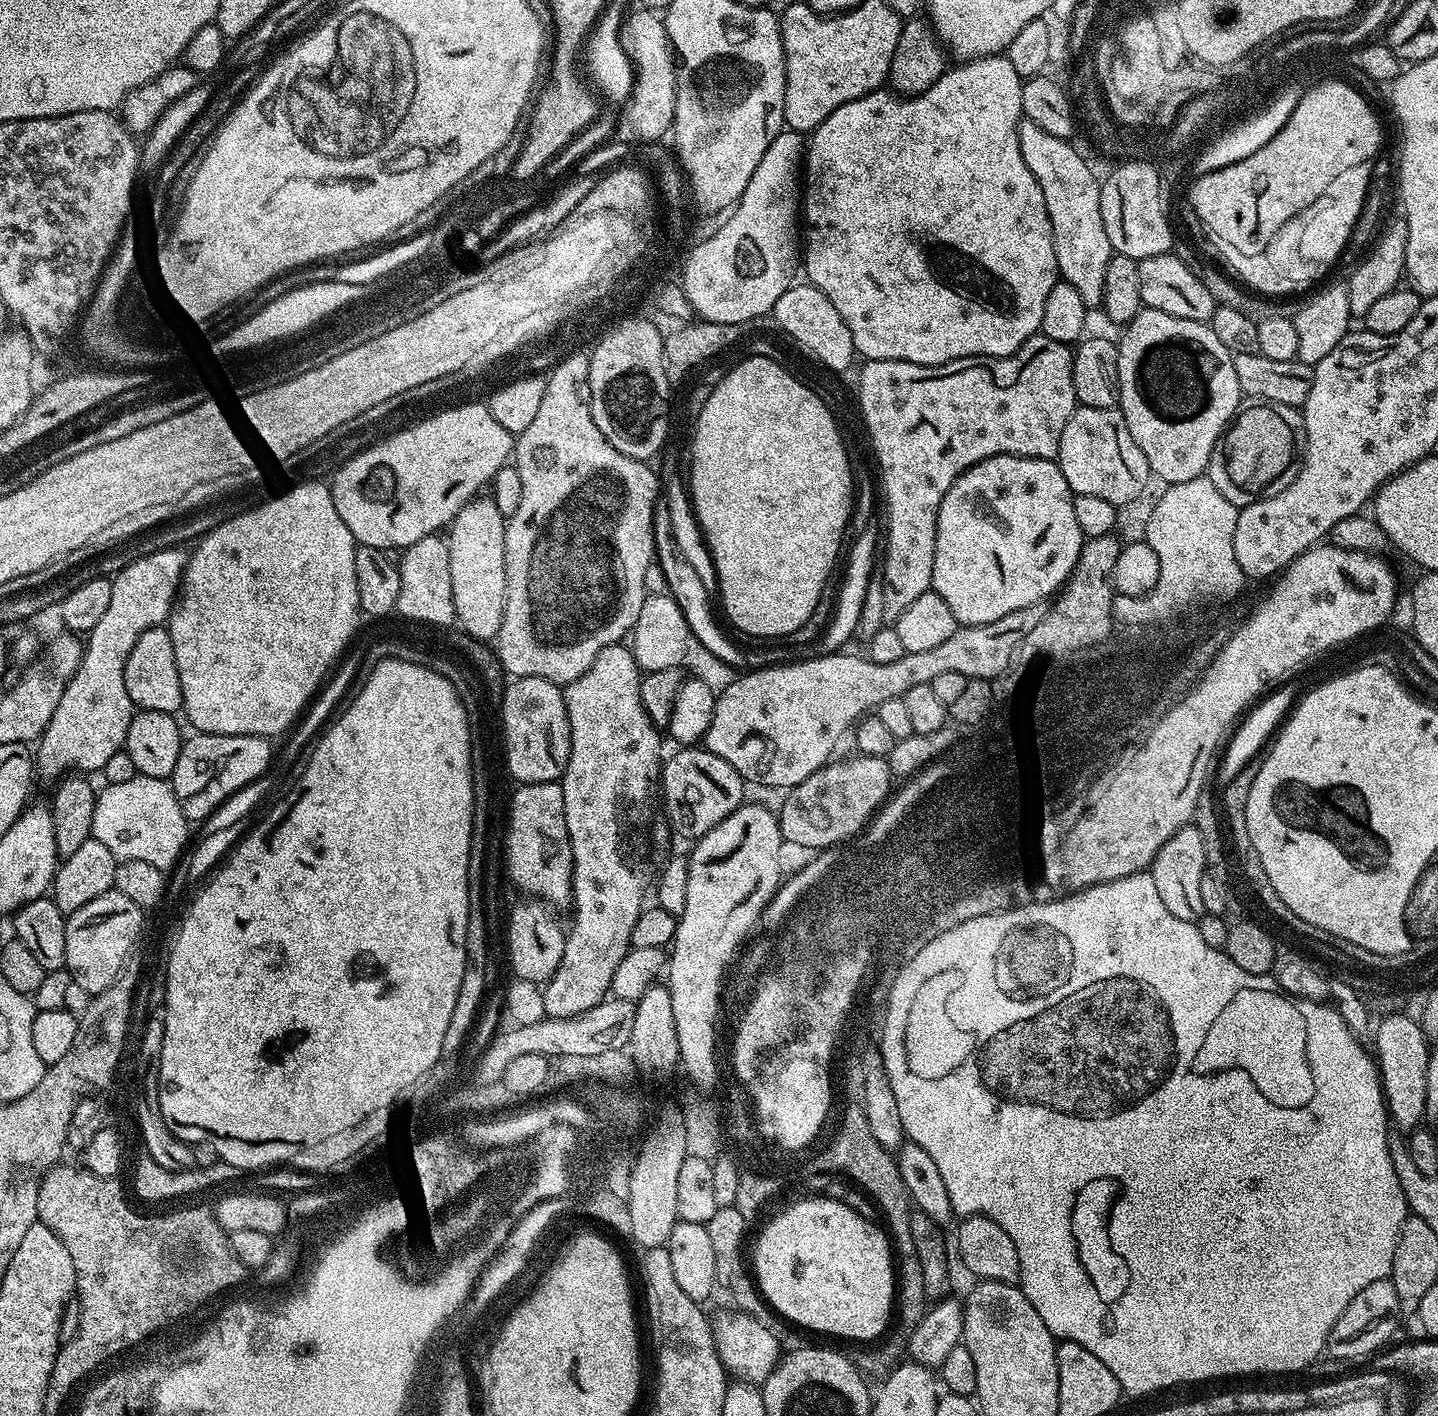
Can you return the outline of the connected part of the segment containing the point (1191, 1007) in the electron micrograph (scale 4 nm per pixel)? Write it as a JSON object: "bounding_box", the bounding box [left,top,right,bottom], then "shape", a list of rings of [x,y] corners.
{"bounding_box":[883,870,1410,1396],"shape":[[[1145,870],[1145,871],[1143,871],[1143,872],[1135,872],[1135,873],[1134,873],[1134,874],[1130,874],[1130,875],[1129,875],[1129,876],[1127,876],[1127,877],[1126,877],[1126,878],[1118,878],[1118,879],[1117,879],[1117,880],[1111,880],[1111,881],[1110,881],[1110,882],[1106,882],[1106,883],[1105,883],[1105,884],[1095,884],[1095,885],[1094,885],[1094,886],[1090,886],[1090,887],[1089,887],[1089,888],[1085,888],[1085,889],[1084,889],[1084,891],[1082,891],[1082,892],[1074,892],[1074,893],[1072,893],[1072,895],[1070,895],[1070,896],[1061,896],[1061,897],[1060,897],[1060,899],[1059,899],[1059,900],[1049,900],[1049,899],[1047,899],[1047,898],[1044,898],[1044,899],[1041,899],[1041,900],[1042,900],[1042,902],[1041,902],[1041,904],[1024,904],[1024,905],[1022,905],[1022,906],[1021,906],[1021,908],[1019,908],[1019,906],[1013,906],[1013,907],[1010,907],[1010,908],[1008,908],[1008,909],[1006,909],[1006,910],[1005,910],[1005,911],[1004,911],[1004,912],[996,912],[996,913],[990,913],[990,914],[986,914],[986,915],[985,915],[985,916],[984,916],[984,917],[976,917],[976,918],[970,918],[970,920],[969,920],[969,921],[966,921],[966,922],[962,922],[962,924],[961,924],[961,925],[958,925],[958,926],[954,926],[954,928],[953,928],[953,929],[952,929],[952,930],[947,930],[947,932],[946,932],[946,933],[942,933],[942,934],[938,934],[938,936],[937,936],[937,937],[935,937],[935,938],[934,938],[934,939],[933,939],[933,940],[932,940],[932,941],[930,941],[930,942],[929,942],[929,944],[928,944],[928,945],[926,945],[926,946],[923,946],[923,948],[922,948],[922,950],[920,950],[920,951],[919,951],[919,952],[918,952],[918,954],[916,954],[916,955],[915,955],[915,956],[914,956],[914,958],[911,958],[911,960],[910,960],[910,961],[908,961],[908,962],[906,962],[906,964],[905,964],[905,966],[904,966],[904,968],[903,968],[903,969],[901,969],[901,971],[900,971],[900,974],[899,974],[899,979],[898,979],[898,982],[897,982],[897,983],[896,983],[896,984],[895,984],[895,985],[893,985],[893,987],[892,987],[892,994],[891,994],[891,999],[890,999],[890,1006],[888,1006],[888,1007],[886,1007],[886,1008],[885,1008],[885,1014],[887,1014],[887,1016],[888,1016],[888,1018],[887,1018],[887,1021],[886,1021],[886,1028],[885,1028],[885,1030],[884,1030],[884,1033],[885,1033],[885,1034],[886,1034],[886,1046],[885,1046],[885,1047],[884,1047],[884,1048],[883,1048],[883,1058],[884,1058],[884,1069],[885,1069],[885,1070],[886,1070],[886,1074],[887,1074],[887,1075],[888,1075],[888,1077],[889,1077],[889,1078],[890,1078],[890,1090],[894,1090],[894,1098],[898,1098],[898,1104],[902,1104],[902,1106],[904,1106],[904,1116],[920,1116],[920,1140],[952,1140],[952,1150],[950,1150],[950,1152],[946,1152],[946,1154],[942,1154],[942,1156],[936,1156],[936,1148],[927,1148],[927,1150],[926,1150],[926,1154],[930,1154],[930,1158],[934,1158],[934,1163],[936,1163],[936,1165],[938,1165],[938,1170],[939,1170],[939,1171],[940,1171],[940,1173],[942,1173],[942,1182],[946,1182],[946,1191],[947,1191],[947,1193],[949,1193],[949,1194],[950,1194],[950,1202],[951,1202],[951,1203],[952,1203],[952,1210],[953,1210],[953,1213],[955,1213],[955,1215],[956,1215],[956,1216],[957,1216],[957,1217],[960,1217],[960,1218],[963,1218],[963,1217],[965,1217],[965,1216],[985,1216],[985,1217],[986,1217],[986,1218],[990,1218],[990,1219],[991,1219],[991,1220],[993,1220],[993,1221],[994,1221],[994,1222],[998,1222],[998,1226],[1002,1226],[1002,1230],[1006,1230],[1006,1234],[1010,1234],[1010,1242],[1014,1242],[1014,1250],[1018,1250],[1018,1262],[1019,1262],[1019,1263],[1020,1263],[1020,1279],[1019,1279],[1019,1281],[1018,1281],[1018,1287],[1020,1287],[1020,1289],[1022,1289],[1022,1290],[1023,1290],[1023,1291],[1024,1291],[1024,1293],[1025,1293],[1025,1294],[1026,1294],[1026,1298],[1027,1298],[1027,1299],[1028,1299],[1028,1301],[1029,1301],[1029,1302],[1030,1302],[1030,1306],[1034,1306],[1034,1310],[1038,1310],[1038,1318],[1042,1318],[1042,1322],[1043,1322],[1043,1323],[1044,1323],[1044,1325],[1045,1325],[1045,1326],[1046,1326],[1046,1330],[1050,1330],[1050,1334],[1051,1334],[1051,1335],[1052,1335],[1052,1336],[1054,1336],[1054,1337],[1056,1337],[1056,1339],[1057,1339],[1057,1341],[1062,1341],[1062,1340],[1069,1340],[1069,1341],[1070,1341],[1070,1342],[1078,1342],[1078,1346],[1086,1346],[1086,1350],[1090,1350],[1090,1354],[1094,1354],[1094,1358],[1098,1358],[1098,1359],[1099,1359],[1099,1360],[1100,1360],[1100,1361],[1101,1361],[1101,1362],[1103,1362],[1103,1363],[1104,1363],[1104,1365],[1106,1365],[1106,1366],[1107,1366],[1107,1368],[1109,1368],[1109,1370],[1110,1370],[1110,1374],[1114,1374],[1114,1378],[1118,1378],[1118,1382],[1119,1382],[1119,1383],[1120,1383],[1120,1390],[1121,1390],[1121,1393],[1124,1393],[1124,1394],[1127,1394],[1127,1395],[1128,1395],[1128,1392],[1129,1392],[1129,1394],[1130,1394],[1130,1395],[1132,1395],[1132,1396],[1148,1396],[1148,1395],[1150,1395],[1150,1394],[1151,1394],[1151,1392],[1160,1392],[1160,1391],[1162,1391],[1162,1390],[1163,1390],[1163,1388],[1172,1388],[1172,1387],[1174,1387],[1174,1386],[1175,1386],[1175,1384],[1192,1384],[1192,1383],[1194,1383],[1194,1382],[1195,1382],[1195,1380],[1212,1380],[1212,1379],[1214,1379],[1214,1378],[1215,1378],[1215,1376],[1248,1376],[1248,1375],[1250,1375],[1250,1374],[1251,1374],[1251,1372],[1300,1372],[1300,1371],[1302,1371],[1302,1370],[1303,1370],[1303,1368],[1304,1368],[1304,1367],[1306,1367],[1306,1366],[1307,1366],[1307,1364],[1312,1364],[1312,1363],[1314,1363],[1314,1362],[1315,1362],[1315,1360],[1316,1360],[1316,1359],[1318,1359],[1318,1358],[1319,1358],[1319,1356],[1320,1356],[1320,1352],[1321,1352],[1321,1356],[1322,1356],[1322,1353],[1323,1353],[1323,1352],[1324,1352],[1324,1351],[1325,1351],[1325,1348],[1326,1348],[1326,1345],[1327,1345],[1327,1343],[1328,1343],[1328,1335],[1329,1335],[1329,1334],[1330,1334],[1330,1330],[1334,1330],[1334,1322],[1338,1322],[1338,1318],[1342,1318],[1342,1310],[1346,1310],[1346,1306],[1350,1306],[1350,1301],[1351,1301],[1351,1300],[1352,1300],[1352,1299],[1354,1299],[1354,1294],[1358,1294],[1358,1290],[1366,1290],[1366,1286],[1370,1286],[1370,1282],[1378,1282],[1378,1281],[1379,1281],[1379,1280],[1386,1280],[1386,1279],[1389,1279],[1389,1277],[1391,1277],[1391,1274],[1392,1274],[1392,1267],[1393,1267],[1393,1266],[1394,1266],[1394,1250],[1395,1250],[1395,1249],[1396,1249],[1396,1243],[1397,1243],[1397,1242],[1398,1242],[1398,1238],[1399,1238],[1399,1237],[1400,1237],[1400,1231],[1401,1231],[1401,1230],[1402,1230],[1402,1226],[1403,1226],[1403,1225],[1404,1225],[1404,1221],[1405,1221],[1405,1220],[1407,1220],[1407,1219],[1408,1219],[1408,1217],[1409,1217],[1409,1215],[1410,1215],[1410,1211],[1409,1211],[1409,1208],[1408,1208],[1408,1204],[1407,1204],[1407,1200],[1406,1200],[1406,1198],[1405,1198],[1405,1197],[1404,1197],[1404,1194],[1403,1194],[1403,1192],[1402,1192],[1402,1186],[1400,1186],[1400,1185],[1399,1185],[1399,1180],[1398,1180],[1398,1177],[1397,1177],[1397,1175],[1396,1175],[1396,1174],[1394,1174],[1394,1167],[1393,1167],[1393,1163],[1392,1163],[1392,1162],[1391,1162],[1391,1158],[1390,1158],[1390,1150],[1388,1150],[1388,1149],[1387,1149],[1387,1140],[1388,1140],[1388,1136],[1389,1136],[1389,1133],[1390,1133],[1390,1117],[1389,1117],[1389,1114],[1388,1114],[1388,1105],[1387,1105],[1387,1103],[1386,1103],[1386,1101],[1385,1101],[1385,1098],[1384,1098],[1384,1090],[1383,1090],[1383,1088],[1381,1088],[1381,1087],[1380,1087],[1380,1070],[1379,1070],[1379,1068],[1377,1068],[1377,1067],[1376,1067],[1376,1062],[1375,1062],[1375,1059],[1374,1059],[1374,1056],[1373,1056],[1373,1053],[1372,1053],[1372,1052],[1371,1052],[1371,1051],[1369,1051],[1369,1049],[1368,1049],[1368,1052],[1367,1052],[1367,1050],[1366,1050],[1366,1049],[1364,1049],[1364,1048],[1363,1048],[1363,1046],[1364,1046],[1364,1044],[1363,1044],[1363,1043],[1362,1043],[1362,1040],[1361,1040],[1361,1039],[1360,1039],[1360,1038],[1359,1038],[1359,1037],[1357,1037],[1357,1036],[1356,1036],[1356,1035],[1354,1035],[1354,1033],[1352,1033],[1352,1032],[1351,1032],[1351,1031],[1350,1031],[1350,1030],[1349,1030],[1349,1028],[1348,1028],[1348,1026],[1347,1026],[1347,1024],[1346,1024],[1346,1022],[1345,1022],[1345,1021],[1344,1021],[1344,1020],[1343,1020],[1343,1019],[1342,1019],[1342,1018],[1341,1018],[1341,1016],[1340,1016],[1340,1015],[1339,1015],[1339,1013],[1338,1013],[1338,1012],[1337,1012],[1337,1009],[1336,1009],[1336,1008],[1335,1008],[1335,1007],[1332,1007],[1332,1006],[1329,1006],[1329,1005],[1328,1005],[1328,1004],[1327,1004],[1327,1003],[1324,1003],[1324,1002],[1317,1002],[1317,1001],[1314,1001],[1314,1000],[1298,1000],[1298,999],[1296,999],[1296,997],[1294,997],[1294,996],[1290,996],[1290,995],[1287,995],[1287,994],[1286,994],[1286,1082],[1270,1082],[1270,1084],[1284,1084],[1284,1086],[1288,1086],[1288,1088],[1302,1088],[1302,1090],[1280,1090],[1280,1088],[1270,1088],[1270,1092],[1254,1092],[1254,1068],[1240,1068],[1240,1094],[1224,1094],[1224,1004],[1232,1004],[1232,1002],[1238,1002],[1238,1004],[1240,1004],[1240,1002],[1246,1002],[1246,1004],[1248,1004],[1248,994],[1275,994],[1275,993],[1276,993],[1276,991],[1277,991],[1277,989],[1276,989],[1276,988],[1275,988],[1275,987],[1272,987],[1272,986],[1258,986],[1258,980],[1257,980],[1257,977],[1255,977],[1255,976],[1251,976],[1251,974],[1250,974],[1250,973],[1249,973],[1249,972],[1247,972],[1247,971],[1246,971],[1246,970],[1242,970],[1242,966],[1238,966],[1238,962],[1234,962],[1234,961],[1233,961],[1233,960],[1232,960],[1232,959],[1230,959],[1230,957],[1229,957],[1229,956],[1228,956],[1228,954],[1227,954],[1227,952],[1225,952],[1225,951],[1224,951],[1224,949],[1223,949],[1223,948],[1215,948],[1215,947],[1214,947],[1214,946],[1210,946],[1210,945],[1209,945],[1209,943],[1207,943],[1207,942],[1206,942],[1206,941],[1205,941],[1205,939],[1203,939],[1203,938],[1202,938],[1202,934],[1201,934],[1201,933],[1200,933],[1200,930],[1199,930],[1199,927],[1197,927],[1197,925],[1196,925],[1196,924],[1195,924],[1195,923],[1193,923],[1193,921],[1190,921],[1190,920],[1183,920],[1183,919],[1182,919],[1182,918],[1174,918],[1174,914],[1170,914],[1170,910],[1166,910],[1166,905],[1165,905],[1165,904],[1163,904],[1163,902],[1162,902],[1162,898],[1158,898],[1158,886],[1154,886],[1154,878],[1153,878],[1153,877],[1152,877],[1152,873],[1151,873],[1151,871],[1148,871],[1148,870]]]}

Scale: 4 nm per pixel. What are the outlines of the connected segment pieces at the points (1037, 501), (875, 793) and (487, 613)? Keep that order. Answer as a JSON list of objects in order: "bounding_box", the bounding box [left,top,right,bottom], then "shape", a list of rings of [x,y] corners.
[{"bounding_box":[931,456,1086,625],"shape":[[[991,456],[975,464],[973,468],[967,468],[954,481],[948,493],[942,498],[942,506],[938,510],[936,549],[934,550],[934,578],[932,579],[931,591],[938,593],[946,602],[946,606],[950,606],[957,625],[989,624],[1014,610],[1039,605],[1041,603],[1039,600],[1046,599],[1045,601],[1047,601],[1053,594],[1059,593],[1062,585],[1076,569],[1080,549],[1086,543],[1086,538],[1078,526],[1078,518],[1074,518],[1073,495],[1072,488],[1066,482],[1066,478],[1056,460],[1039,460],[1029,456]]]},{"bounding_box":[778,754,894,850],"shape":[[[859,754],[853,757],[853,760],[833,759],[810,774],[806,782],[790,789],[784,805],[778,808],[781,841],[821,850],[843,845],[843,840],[851,841],[864,831],[893,791],[894,784],[885,757]]]},{"bounding_box":[446,498,506,641],"shape":[[[473,498],[452,519],[446,532],[450,554],[450,590],[454,598],[455,623],[475,640],[495,641],[504,621],[506,602],[505,516],[490,498]]]}]

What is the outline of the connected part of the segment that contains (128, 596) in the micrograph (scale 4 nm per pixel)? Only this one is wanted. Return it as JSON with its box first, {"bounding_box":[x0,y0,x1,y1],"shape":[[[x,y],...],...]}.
{"bounding_box":[34,547,188,781],"shape":[[[183,547],[163,548],[130,562],[112,580],[110,602],[98,626],[87,633],[84,656],[78,670],[64,685],[58,710],[50,718],[43,736],[34,748],[34,768],[55,781],[75,770],[80,774],[99,773],[106,761],[118,754],[126,742],[134,706],[126,694],[124,667],[134,642],[146,630],[159,628],[172,614],[174,601],[182,587],[188,556]]]}

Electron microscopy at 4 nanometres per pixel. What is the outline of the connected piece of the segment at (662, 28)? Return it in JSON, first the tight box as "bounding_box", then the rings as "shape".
{"bounding_box":[620,10,678,142],"shape":[[[652,10],[629,11],[620,30],[622,50],[632,60],[635,72],[631,99],[626,104],[632,128],[647,142],[663,141],[672,130],[676,106],[678,57],[663,19]]]}

